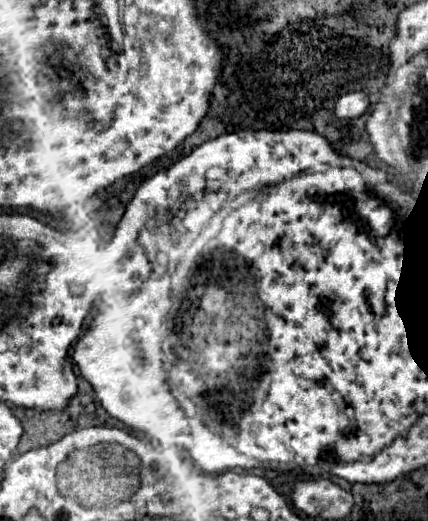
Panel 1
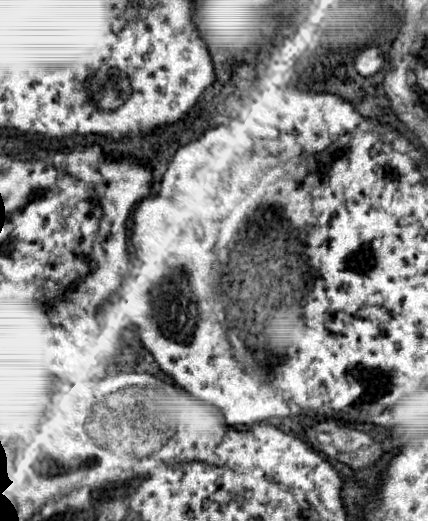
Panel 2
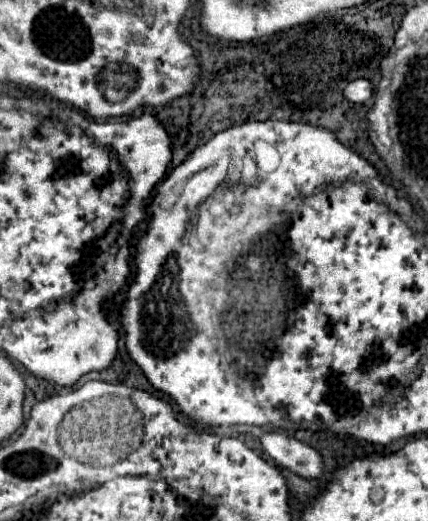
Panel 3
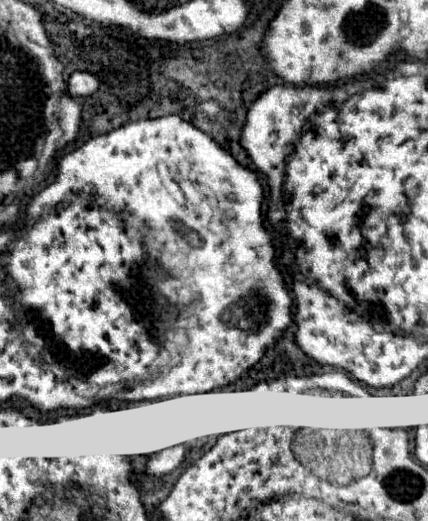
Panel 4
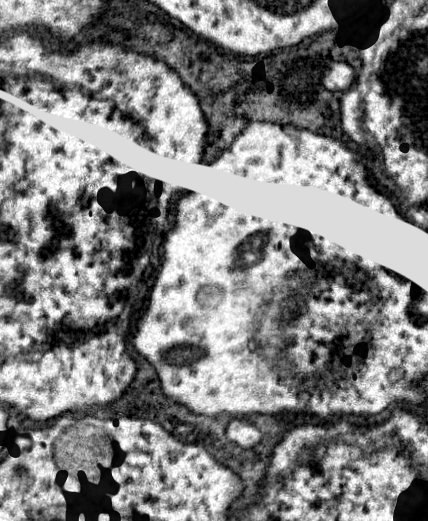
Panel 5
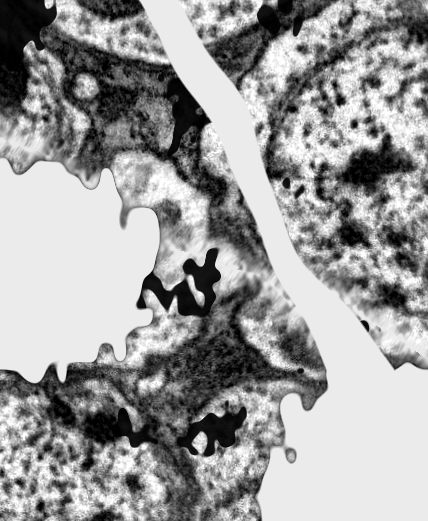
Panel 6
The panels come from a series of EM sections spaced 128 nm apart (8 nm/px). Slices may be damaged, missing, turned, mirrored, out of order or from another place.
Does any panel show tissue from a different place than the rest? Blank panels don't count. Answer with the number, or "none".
none

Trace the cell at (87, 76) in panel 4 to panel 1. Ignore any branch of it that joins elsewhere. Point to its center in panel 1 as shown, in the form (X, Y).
(351, 105)

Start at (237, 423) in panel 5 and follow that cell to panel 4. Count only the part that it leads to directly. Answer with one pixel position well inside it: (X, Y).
(161, 463)

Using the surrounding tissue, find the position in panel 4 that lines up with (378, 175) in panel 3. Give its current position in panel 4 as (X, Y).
(47, 162)

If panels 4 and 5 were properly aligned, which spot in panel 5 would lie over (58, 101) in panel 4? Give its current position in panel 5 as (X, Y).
(376, 93)

